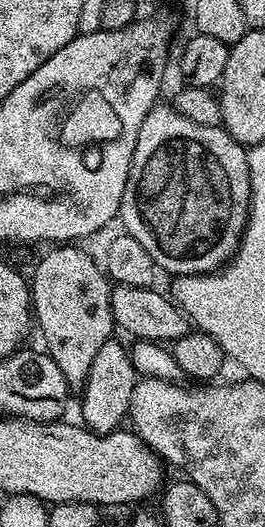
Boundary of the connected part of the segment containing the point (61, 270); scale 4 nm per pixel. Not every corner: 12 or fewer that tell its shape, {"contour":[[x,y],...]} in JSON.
{"contour":[[59,244],[29,274],[68,387],[116,329],[104,267]]}

